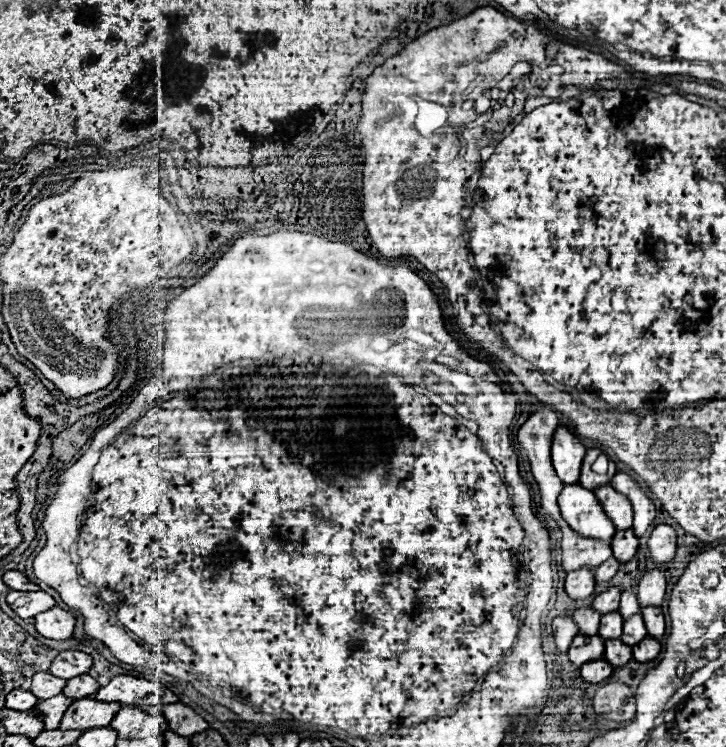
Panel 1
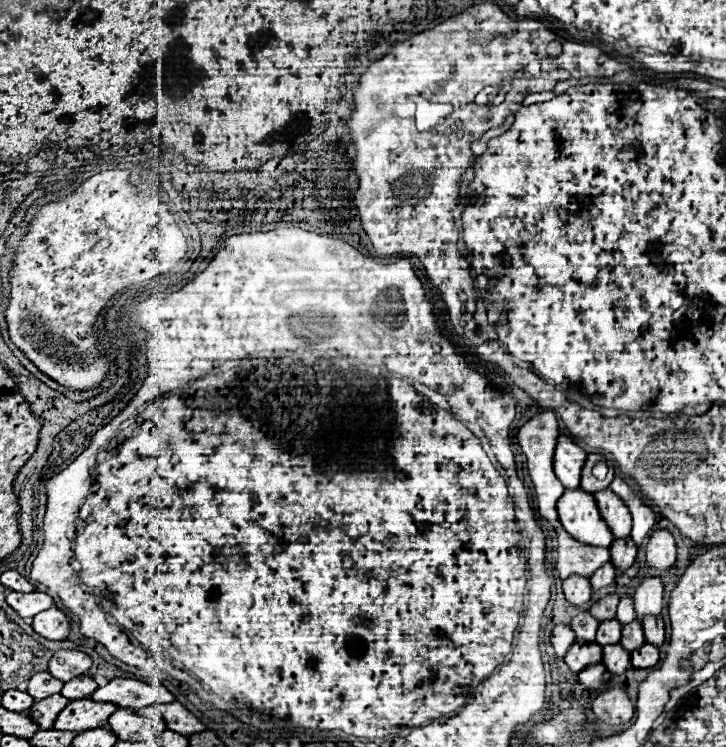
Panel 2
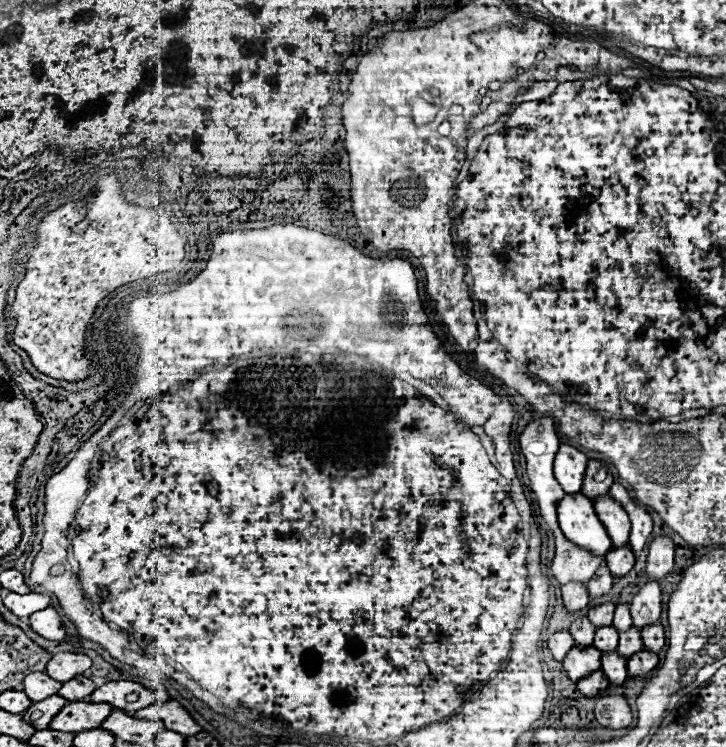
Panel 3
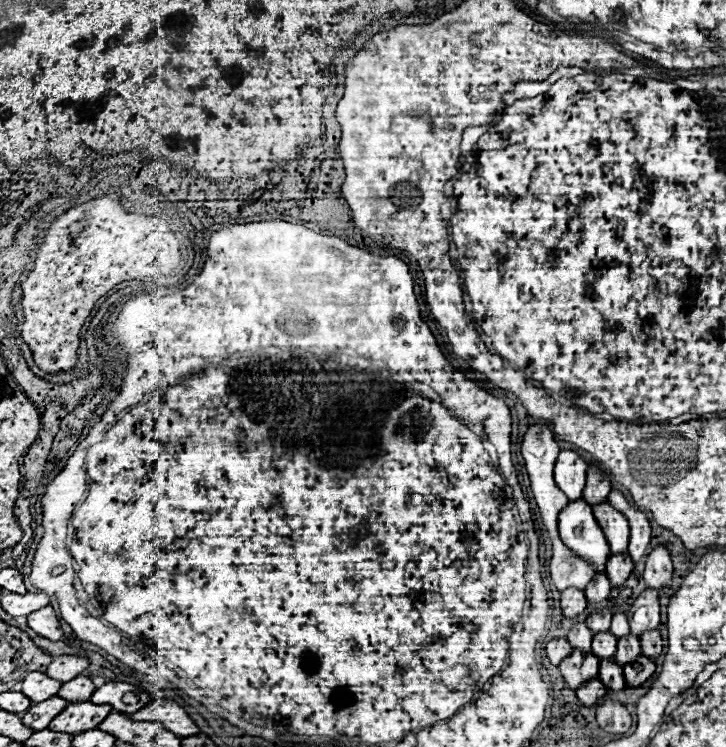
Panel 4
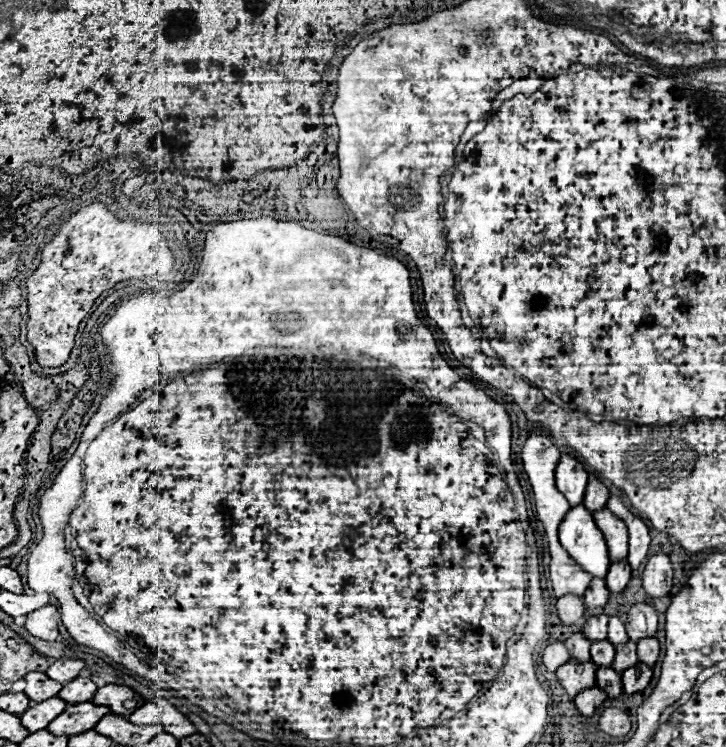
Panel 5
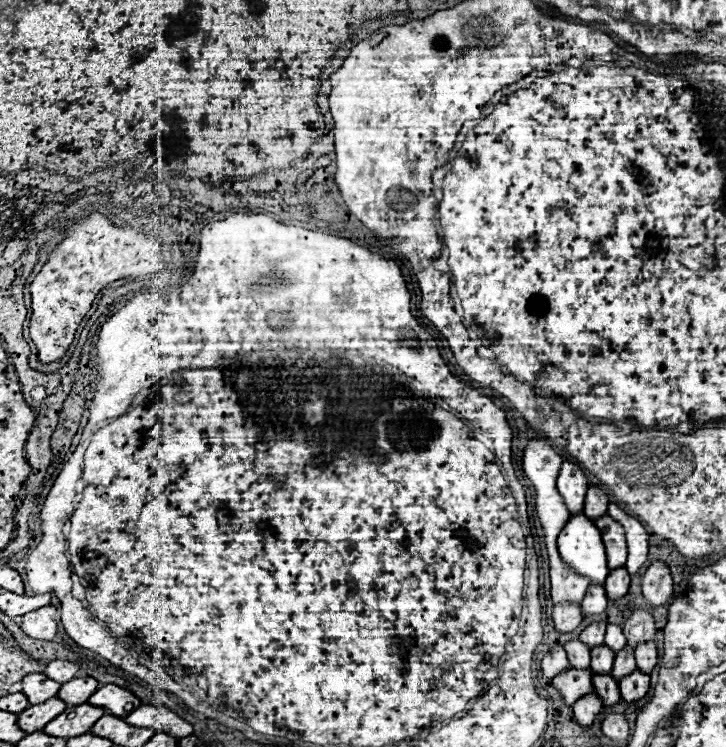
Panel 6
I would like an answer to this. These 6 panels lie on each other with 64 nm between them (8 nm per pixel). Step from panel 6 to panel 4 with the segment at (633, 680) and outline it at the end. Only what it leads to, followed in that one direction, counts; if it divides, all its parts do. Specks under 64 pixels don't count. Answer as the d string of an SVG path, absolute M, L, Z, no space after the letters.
M638 656L632 664L626 664L624 666L624 678L626 678L626 684L630 688L636 688L636 686L642 686L656 670L656 664L654 660L648 660L644 656Z

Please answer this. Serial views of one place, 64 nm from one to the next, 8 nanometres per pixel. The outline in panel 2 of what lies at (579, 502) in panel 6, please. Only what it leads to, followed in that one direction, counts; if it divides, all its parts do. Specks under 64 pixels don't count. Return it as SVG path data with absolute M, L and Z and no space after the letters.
M560 436L554 452L554 472L568 490L580 488L580 472L586 462L586 452L568 436Z

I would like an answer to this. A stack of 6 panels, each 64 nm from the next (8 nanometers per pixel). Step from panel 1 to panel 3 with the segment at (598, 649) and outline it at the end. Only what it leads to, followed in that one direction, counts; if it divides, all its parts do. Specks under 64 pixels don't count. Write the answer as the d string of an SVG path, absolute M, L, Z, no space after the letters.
M574 646L572 652L562 660L564 670L568 672L568 678L572 682L578 682L580 678L588 676L588 672L600 670L600 652L596 648L578 648Z

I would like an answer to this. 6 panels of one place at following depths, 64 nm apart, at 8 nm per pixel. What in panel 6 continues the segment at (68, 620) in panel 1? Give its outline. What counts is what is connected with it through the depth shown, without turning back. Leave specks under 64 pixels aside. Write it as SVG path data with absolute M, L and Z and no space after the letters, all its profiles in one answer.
M44 606L44 608L38 608L34 612L24 614L20 628L30 638L36 638L36 640L54 640L58 620L60 620L58 610L54 606Z

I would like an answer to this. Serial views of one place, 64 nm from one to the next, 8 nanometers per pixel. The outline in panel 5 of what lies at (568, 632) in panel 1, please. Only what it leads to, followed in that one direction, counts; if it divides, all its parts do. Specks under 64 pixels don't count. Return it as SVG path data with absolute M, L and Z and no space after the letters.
M556 642L556 644L550 644L544 654L542 654L542 662L546 666L548 672L556 672L560 666L564 666L566 662L570 660L568 656L568 650L564 646L564 642Z

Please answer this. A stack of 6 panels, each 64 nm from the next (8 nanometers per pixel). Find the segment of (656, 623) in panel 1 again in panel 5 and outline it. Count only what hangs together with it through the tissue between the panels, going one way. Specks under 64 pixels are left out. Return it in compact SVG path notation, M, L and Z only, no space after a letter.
M646 638L646 640L638 640L638 660L642 664L648 664L650 668L656 664L660 654L660 644L656 638Z

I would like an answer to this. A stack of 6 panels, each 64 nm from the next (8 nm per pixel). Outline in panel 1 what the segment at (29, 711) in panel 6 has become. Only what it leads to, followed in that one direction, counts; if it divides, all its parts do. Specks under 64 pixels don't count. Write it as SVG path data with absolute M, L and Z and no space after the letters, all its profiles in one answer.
M58 694L58 696L52 696L52 698L48 698L48 700L40 700L40 702L32 708L32 712L36 712L36 716L44 722L44 728L58 728L64 710L66 710L72 702L74 702L72 698Z

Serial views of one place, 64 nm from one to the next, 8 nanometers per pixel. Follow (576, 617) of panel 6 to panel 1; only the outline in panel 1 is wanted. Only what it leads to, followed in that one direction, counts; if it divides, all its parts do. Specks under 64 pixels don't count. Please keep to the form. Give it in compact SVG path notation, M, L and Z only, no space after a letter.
M576 570L568 572L564 580L564 590L572 600L584 600L594 592L594 576L592 570Z

